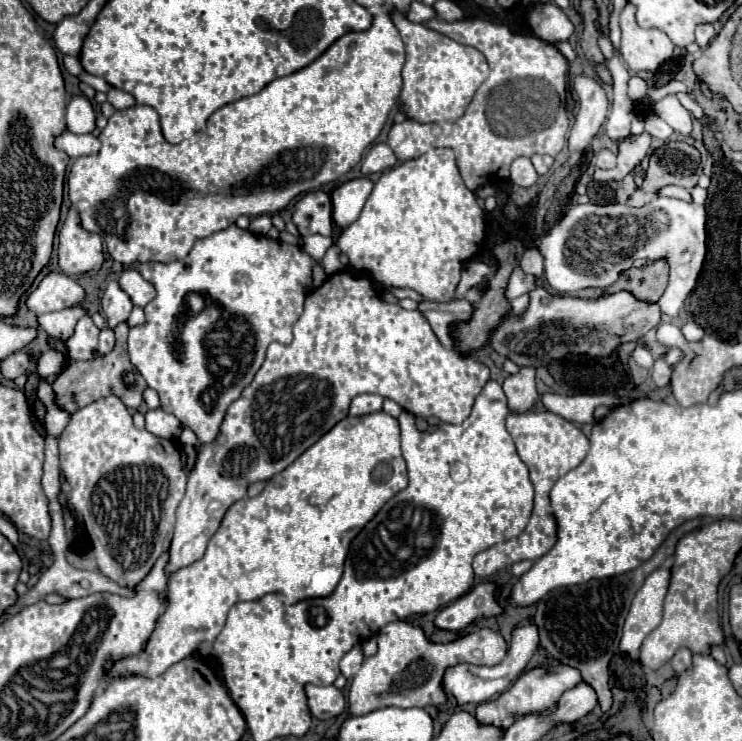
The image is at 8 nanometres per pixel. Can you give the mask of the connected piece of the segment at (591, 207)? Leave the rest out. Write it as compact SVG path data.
M655 198L653 202L633 208L627 204L573 204L567 214L549 230L541 240L541 254L545 242L545 278L559 294L569 294L581 288L607 288L621 276L621 270L629 270L635 260L645 258L649 262L665 260L669 264L669 286L659 300L661 312L677 316L685 298L693 292L699 272L703 270L706 256L706 210L703 206L689 204L675 198Z

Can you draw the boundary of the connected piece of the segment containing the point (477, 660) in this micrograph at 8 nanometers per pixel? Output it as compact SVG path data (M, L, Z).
M389 622L377 632L375 638L379 650L375 656L365 658L347 694L347 710L351 716L369 714L377 708L387 706L425 708L447 704L447 694L443 688L443 674L447 668L457 666L459 662L495 666L507 654L507 642L503 640L503 636L489 628L481 628L447 644L435 644L419 626L411 626L407 622Z

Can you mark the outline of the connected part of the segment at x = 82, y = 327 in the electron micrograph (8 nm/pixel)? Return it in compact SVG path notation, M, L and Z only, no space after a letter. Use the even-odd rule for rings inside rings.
M83 316L75 326L75 334L67 340L69 358L91 360L97 350L97 336L99 336L99 328L91 322L91 316Z

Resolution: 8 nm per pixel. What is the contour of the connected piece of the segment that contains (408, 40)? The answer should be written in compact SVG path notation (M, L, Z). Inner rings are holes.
M393 14L393 22L407 52L407 62L403 66L401 110L417 122L451 122L459 118L471 102L475 90L489 74L485 56L473 46L459 44L439 32L427 30L423 24L413 24L401 14Z

